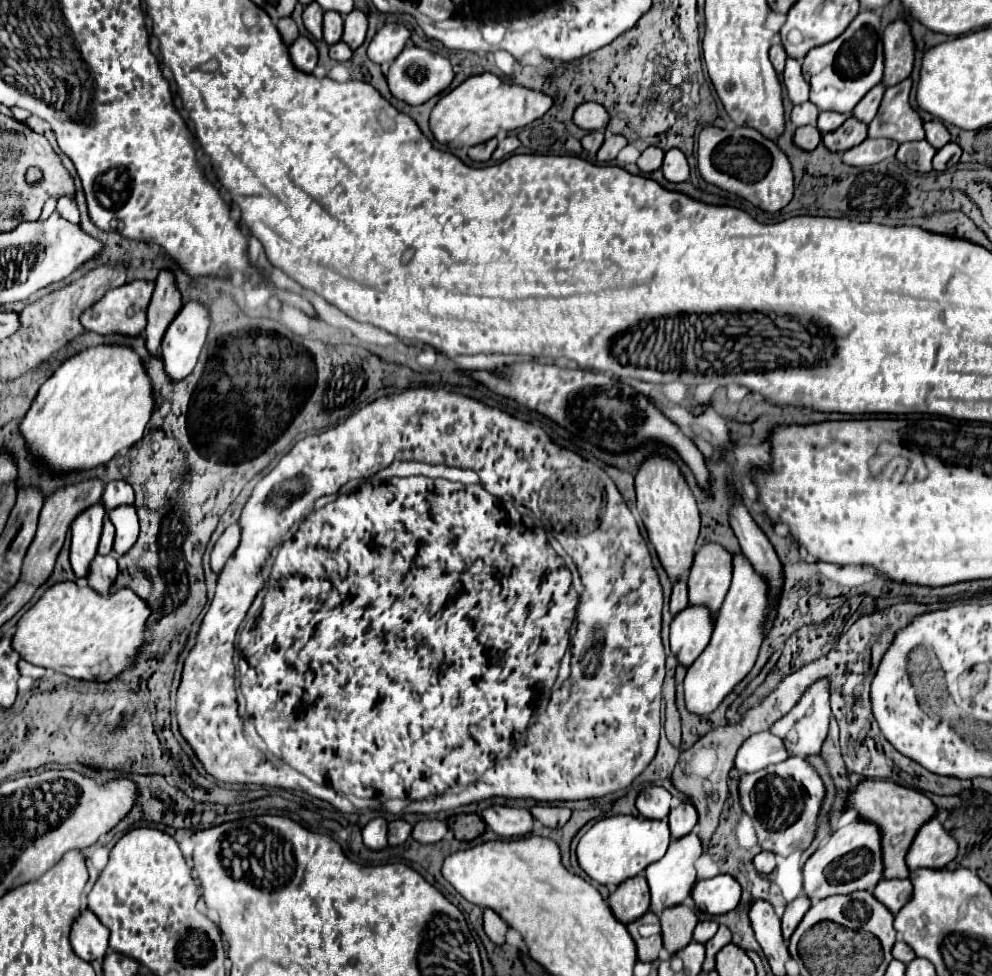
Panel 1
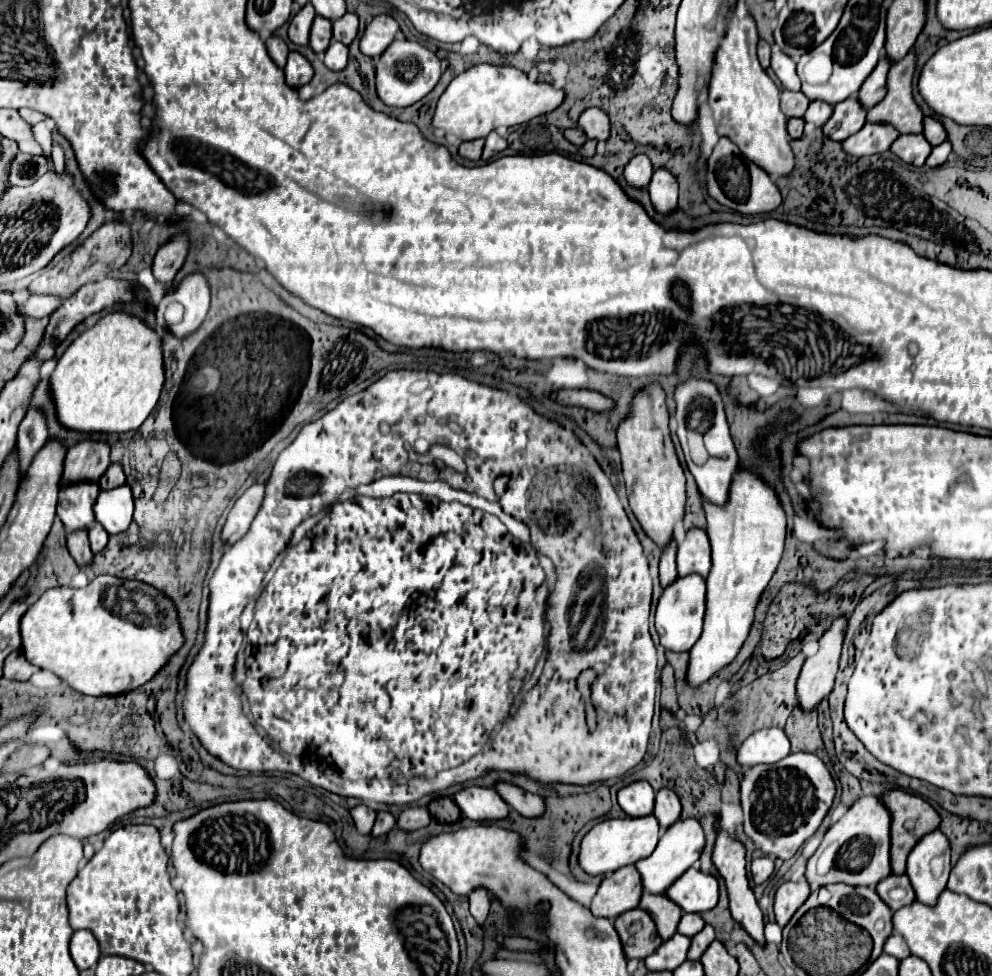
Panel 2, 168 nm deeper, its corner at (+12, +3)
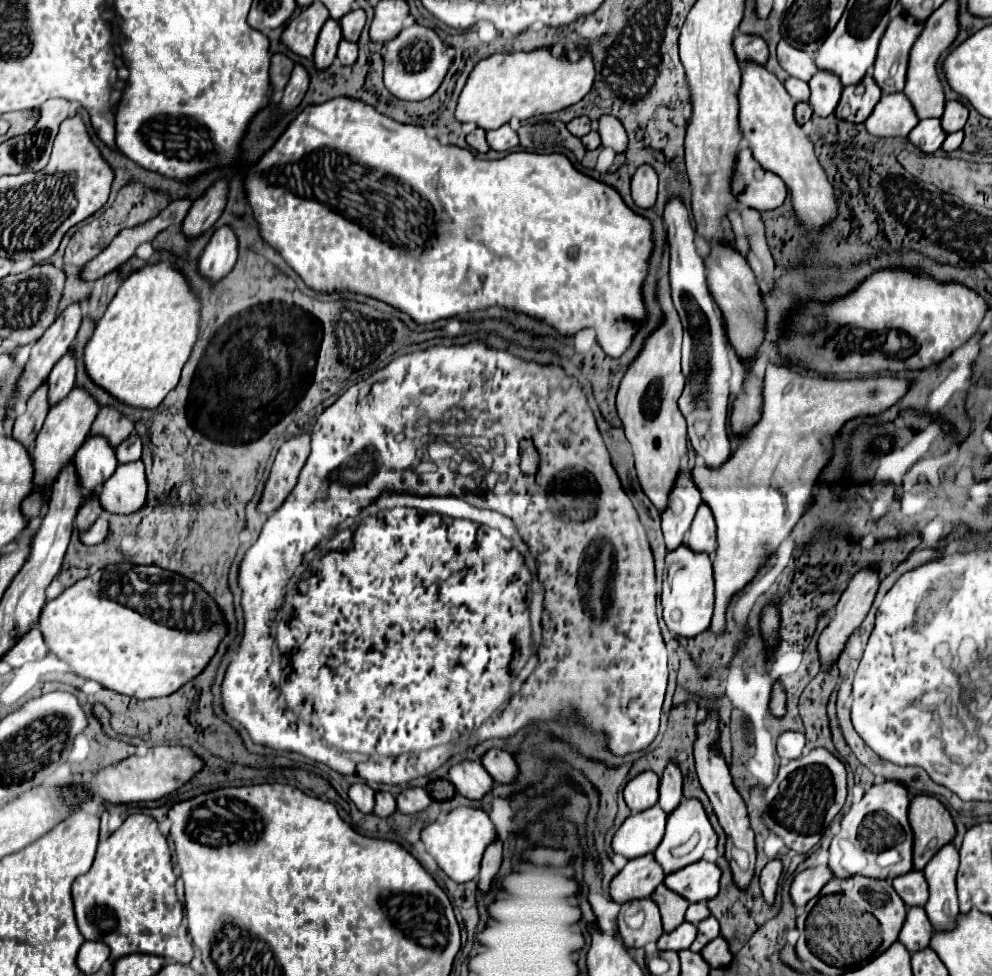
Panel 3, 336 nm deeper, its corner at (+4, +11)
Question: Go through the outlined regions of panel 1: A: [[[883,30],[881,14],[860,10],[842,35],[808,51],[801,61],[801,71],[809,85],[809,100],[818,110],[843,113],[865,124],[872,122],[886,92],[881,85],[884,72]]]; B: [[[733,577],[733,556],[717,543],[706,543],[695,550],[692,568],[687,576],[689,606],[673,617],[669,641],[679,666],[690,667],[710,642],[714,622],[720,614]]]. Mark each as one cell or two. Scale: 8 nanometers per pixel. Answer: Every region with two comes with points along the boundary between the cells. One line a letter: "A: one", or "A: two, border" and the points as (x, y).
A: two, border (880, 83), (878, 82), (856, 104), (850, 116)
B: two, border (689, 606), (703, 606), (713, 622)

